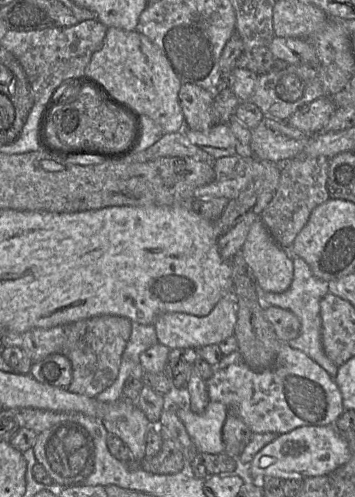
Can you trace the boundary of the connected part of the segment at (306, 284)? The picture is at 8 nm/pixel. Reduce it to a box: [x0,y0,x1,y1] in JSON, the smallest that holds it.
[257,255,338,378]

